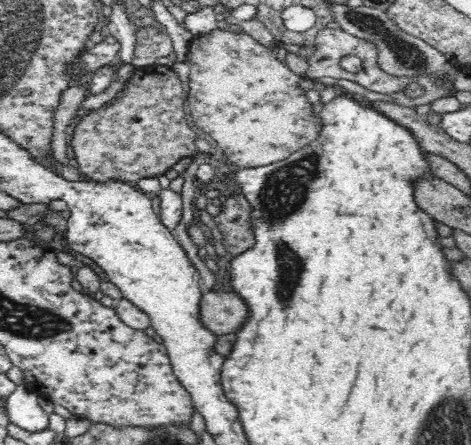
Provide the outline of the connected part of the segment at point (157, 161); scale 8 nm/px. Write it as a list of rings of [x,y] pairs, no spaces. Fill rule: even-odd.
[[[154,64],[141,68],[134,68],[131,78],[129,78],[128,84],[126,83],[123,86],[123,89],[118,91],[116,95],[108,102],[105,103],[102,107],[98,109],[93,109],[90,113],[87,113],[86,116],[81,118],[81,121],[77,126],[75,126],[73,141],[71,142],[71,147],[73,147],[73,152],[75,153],[75,159],[77,159],[78,169],[84,174],[88,182],[97,181],[103,183],[104,181],[109,180],[109,178],[120,178],[123,181],[130,181],[131,183],[137,183],[143,178],[151,177],[160,177],[170,168],[173,168],[173,165],[177,164],[184,158],[196,158],[196,153],[198,149],[195,146],[195,140],[198,138],[198,135],[191,130],[187,120],[185,120],[185,113],[183,112],[183,82],[179,79],[177,72],[173,71],[172,67]]]

